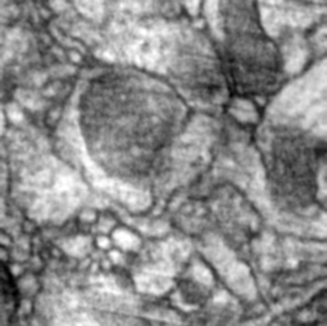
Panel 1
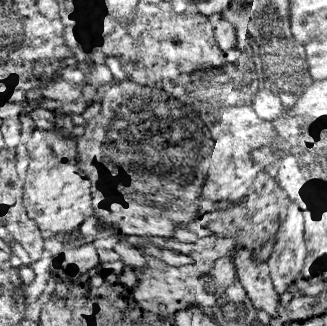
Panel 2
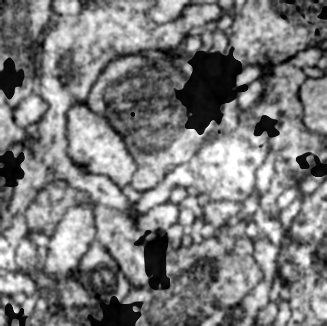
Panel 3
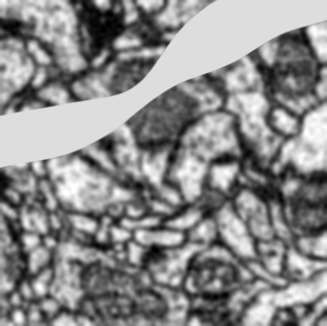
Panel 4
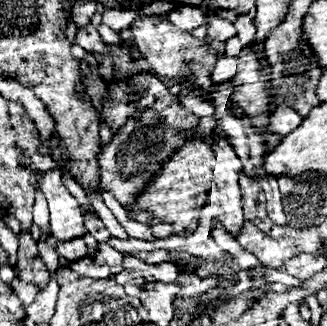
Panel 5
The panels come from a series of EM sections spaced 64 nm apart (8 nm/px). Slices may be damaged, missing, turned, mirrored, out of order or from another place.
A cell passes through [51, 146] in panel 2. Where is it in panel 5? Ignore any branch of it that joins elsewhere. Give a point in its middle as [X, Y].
[66, 217]

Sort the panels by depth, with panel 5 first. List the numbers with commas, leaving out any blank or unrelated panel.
5, 4, 3, 1, 2

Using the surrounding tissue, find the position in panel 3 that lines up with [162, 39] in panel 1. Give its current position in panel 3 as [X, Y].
[105, 20]

